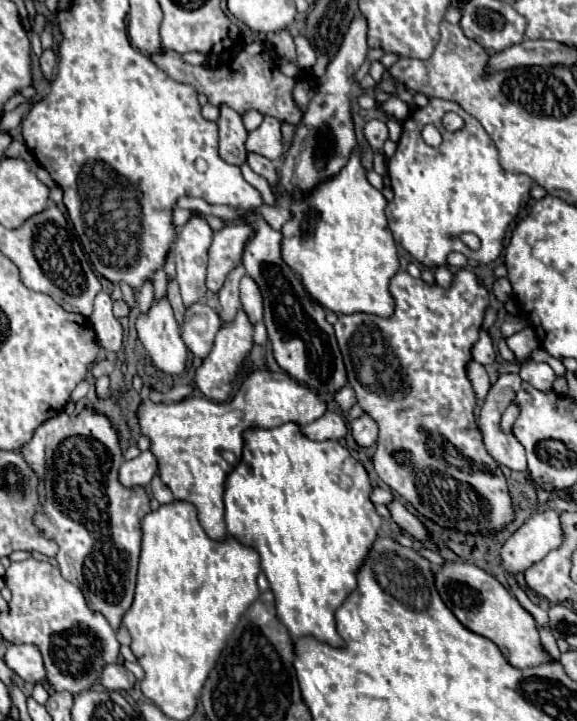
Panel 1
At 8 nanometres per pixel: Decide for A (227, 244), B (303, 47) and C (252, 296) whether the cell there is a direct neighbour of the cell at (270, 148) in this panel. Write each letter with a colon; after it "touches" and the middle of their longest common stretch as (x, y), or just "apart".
A: apart
B: apart
C: apart

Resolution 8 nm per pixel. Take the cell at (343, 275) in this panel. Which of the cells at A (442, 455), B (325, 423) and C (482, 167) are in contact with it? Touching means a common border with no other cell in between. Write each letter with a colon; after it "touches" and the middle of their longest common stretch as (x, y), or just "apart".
A: touches (376, 314)
B: apart
C: touches (388, 225)

